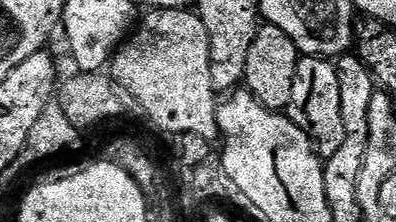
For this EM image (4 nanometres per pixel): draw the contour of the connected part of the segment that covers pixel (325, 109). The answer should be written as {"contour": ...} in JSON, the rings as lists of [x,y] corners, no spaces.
{"contour":[[[300,56],[297,79],[293,79],[293,99],[287,104],[285,113],[311,138],[320,158],[331,157],[333,151],[345,143],[345,123],[341,123],[341,87],[337,87],[337,71],[328,58]]]}

